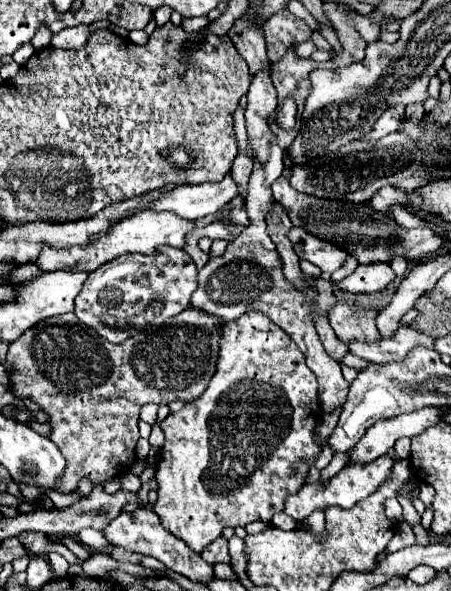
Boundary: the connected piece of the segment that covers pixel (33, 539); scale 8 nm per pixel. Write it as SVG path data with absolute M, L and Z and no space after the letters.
M20 534L18 536L22 546L28 548L32 554L50 554L54 550L54 542L50 542L50 538L46 534Z

